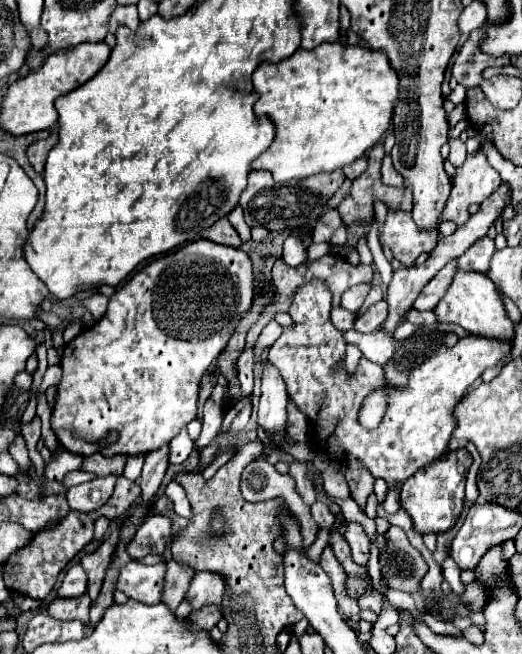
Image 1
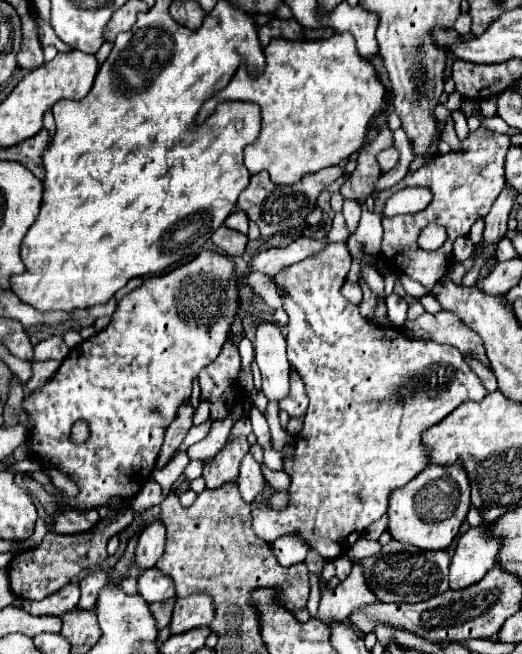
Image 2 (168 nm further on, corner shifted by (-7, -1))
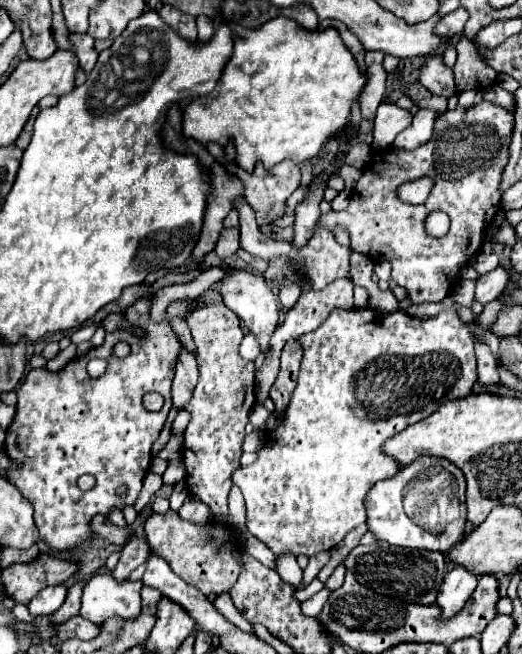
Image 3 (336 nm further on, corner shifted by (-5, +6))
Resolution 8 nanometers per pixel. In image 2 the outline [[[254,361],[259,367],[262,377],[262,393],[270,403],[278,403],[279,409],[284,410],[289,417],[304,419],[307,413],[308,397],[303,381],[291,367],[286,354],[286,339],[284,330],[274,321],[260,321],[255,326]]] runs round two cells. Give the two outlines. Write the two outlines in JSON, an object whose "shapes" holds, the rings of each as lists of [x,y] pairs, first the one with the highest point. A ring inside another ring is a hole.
{"shapes":[[[[266,320],[255,329],[254,361],[262,377],[262,393],[270,403],[282,403],[290,396],[291,373],[285,332],[274,321]]],[[[291,367],[290,373],[290,396],[282,403],[278,403],[279,409],[284,410],[289,417],[304,419],[307,413],[308,397],[303,381],[297,375],[295,369]]]]}

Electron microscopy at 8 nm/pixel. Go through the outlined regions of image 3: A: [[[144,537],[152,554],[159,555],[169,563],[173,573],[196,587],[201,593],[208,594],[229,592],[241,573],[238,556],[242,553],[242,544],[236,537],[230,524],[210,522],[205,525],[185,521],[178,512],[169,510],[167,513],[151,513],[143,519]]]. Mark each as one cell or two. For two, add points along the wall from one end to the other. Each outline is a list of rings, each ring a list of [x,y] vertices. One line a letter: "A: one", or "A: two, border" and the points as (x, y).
A: one

